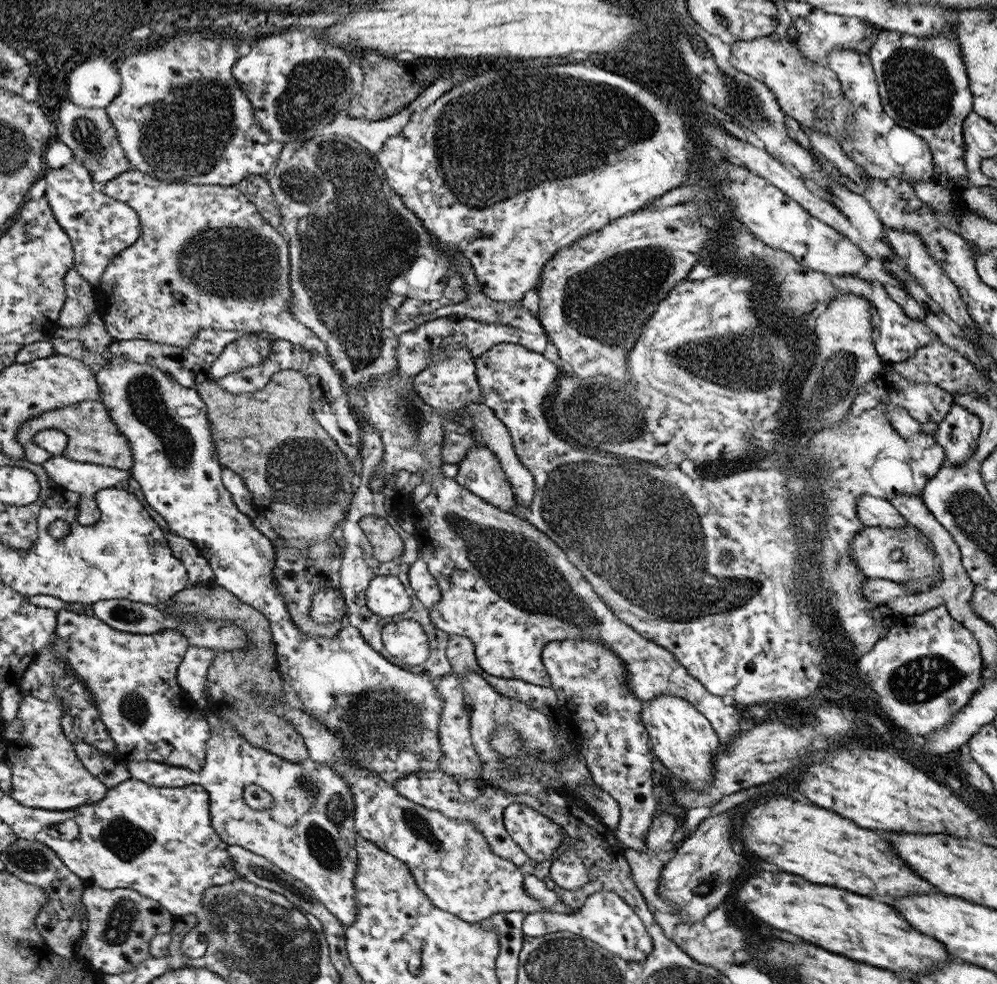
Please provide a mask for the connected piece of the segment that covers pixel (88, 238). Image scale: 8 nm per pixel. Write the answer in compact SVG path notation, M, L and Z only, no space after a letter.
M74 158L64 167L45 174L48 199L57 221L72 239L74 251L74 269L95 289L102 286L102 274L106 266L129 249L140 236L141 224L137 212L125 202L110 198L95 184L89 167Z

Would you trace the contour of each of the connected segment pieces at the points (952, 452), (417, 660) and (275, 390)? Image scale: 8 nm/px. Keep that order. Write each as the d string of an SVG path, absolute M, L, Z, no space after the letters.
M954 403L932 434L944 449L945 462L968 462L977 451L981 426L978 414Z
M402 617L385 624L381 639L389 657L405 667L420 667L429 656L428 635L416 620Z
M279 370L258 392L232 394L224 391L221 384L216 384L214 380L199 384L195 390L206 402L221 466L242 477L246 488L253 494L257 509L265 515L277 534L284 539L302 538L310 545L337 537L340 524L352 505L354 491L350 481L354 471L336 439L317 421L316 414L312 414L312 388L301 371Z

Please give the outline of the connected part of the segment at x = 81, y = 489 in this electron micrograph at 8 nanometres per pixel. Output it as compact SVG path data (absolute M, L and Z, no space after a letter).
M61 454L50 455L48 460L42 464L43 469L48 476L62 486L63 491L71 490L81 497L80 512L78 513L78 522L82 525L94 524L101 515L101 509L98 507L98 492L105 488L114 487L118 482L124 482L128 478L133 477L132 471L128 473L126 470L112 468L110 466L102 466L85 462L76 462L62 456Z

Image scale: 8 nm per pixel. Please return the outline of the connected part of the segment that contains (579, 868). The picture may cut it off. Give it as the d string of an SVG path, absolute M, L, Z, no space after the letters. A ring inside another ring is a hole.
M569 843L562 846L561 851L553 858L550 875L560 888L566 890L578 890L589 882L588 871L583 866L577 850Z

